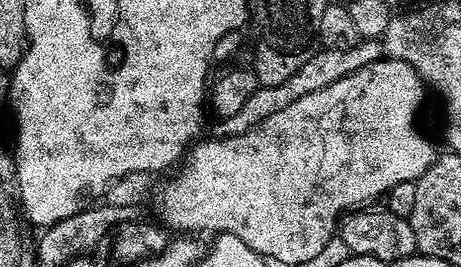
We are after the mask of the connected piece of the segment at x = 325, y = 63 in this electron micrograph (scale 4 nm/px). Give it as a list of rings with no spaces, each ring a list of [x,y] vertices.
[[[361,39],[359,44],[349,48],[321,47],[313,51],[312,57],[302,62],[302,66],[298,66],[298,70],[294,70],[294,74],[290,74],[286,82],[278,82],[278,86],[257,86],[254,94],[250,94],[250,98],[235,114],[217,119],[215,135],[223,138],[240,136],[243,132],[249,132],[251,128],[258,126],[258,122],[266,122],[270,114],[278,114],[278,110],[290,106],[290,102],[298,102],[298,98],[306,94],[314,94],[314,90],[322,90],[322,86],[330,86],[330,82],[338,82],[338,78],[346,74],[354,74],[354,70],[362,70],[362,66],[370,66],[370,62],[378,62],[381,59],[380,40]]]

